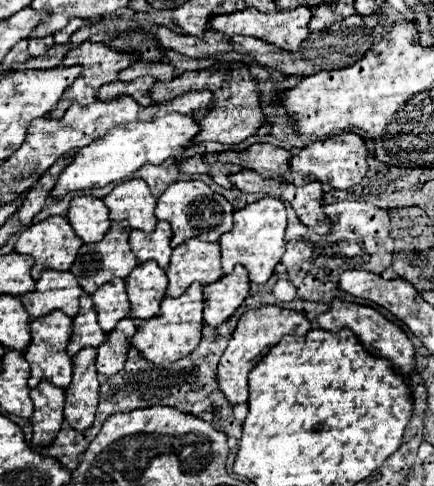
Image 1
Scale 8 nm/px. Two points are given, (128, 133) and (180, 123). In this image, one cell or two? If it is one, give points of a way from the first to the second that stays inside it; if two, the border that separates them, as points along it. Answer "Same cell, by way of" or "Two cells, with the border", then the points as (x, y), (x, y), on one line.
Same cell, by way of (170, 131)

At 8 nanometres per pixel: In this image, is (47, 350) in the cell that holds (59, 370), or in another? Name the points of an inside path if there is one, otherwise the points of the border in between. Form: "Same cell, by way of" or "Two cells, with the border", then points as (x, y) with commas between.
Same cell, by way of (50, 362)

